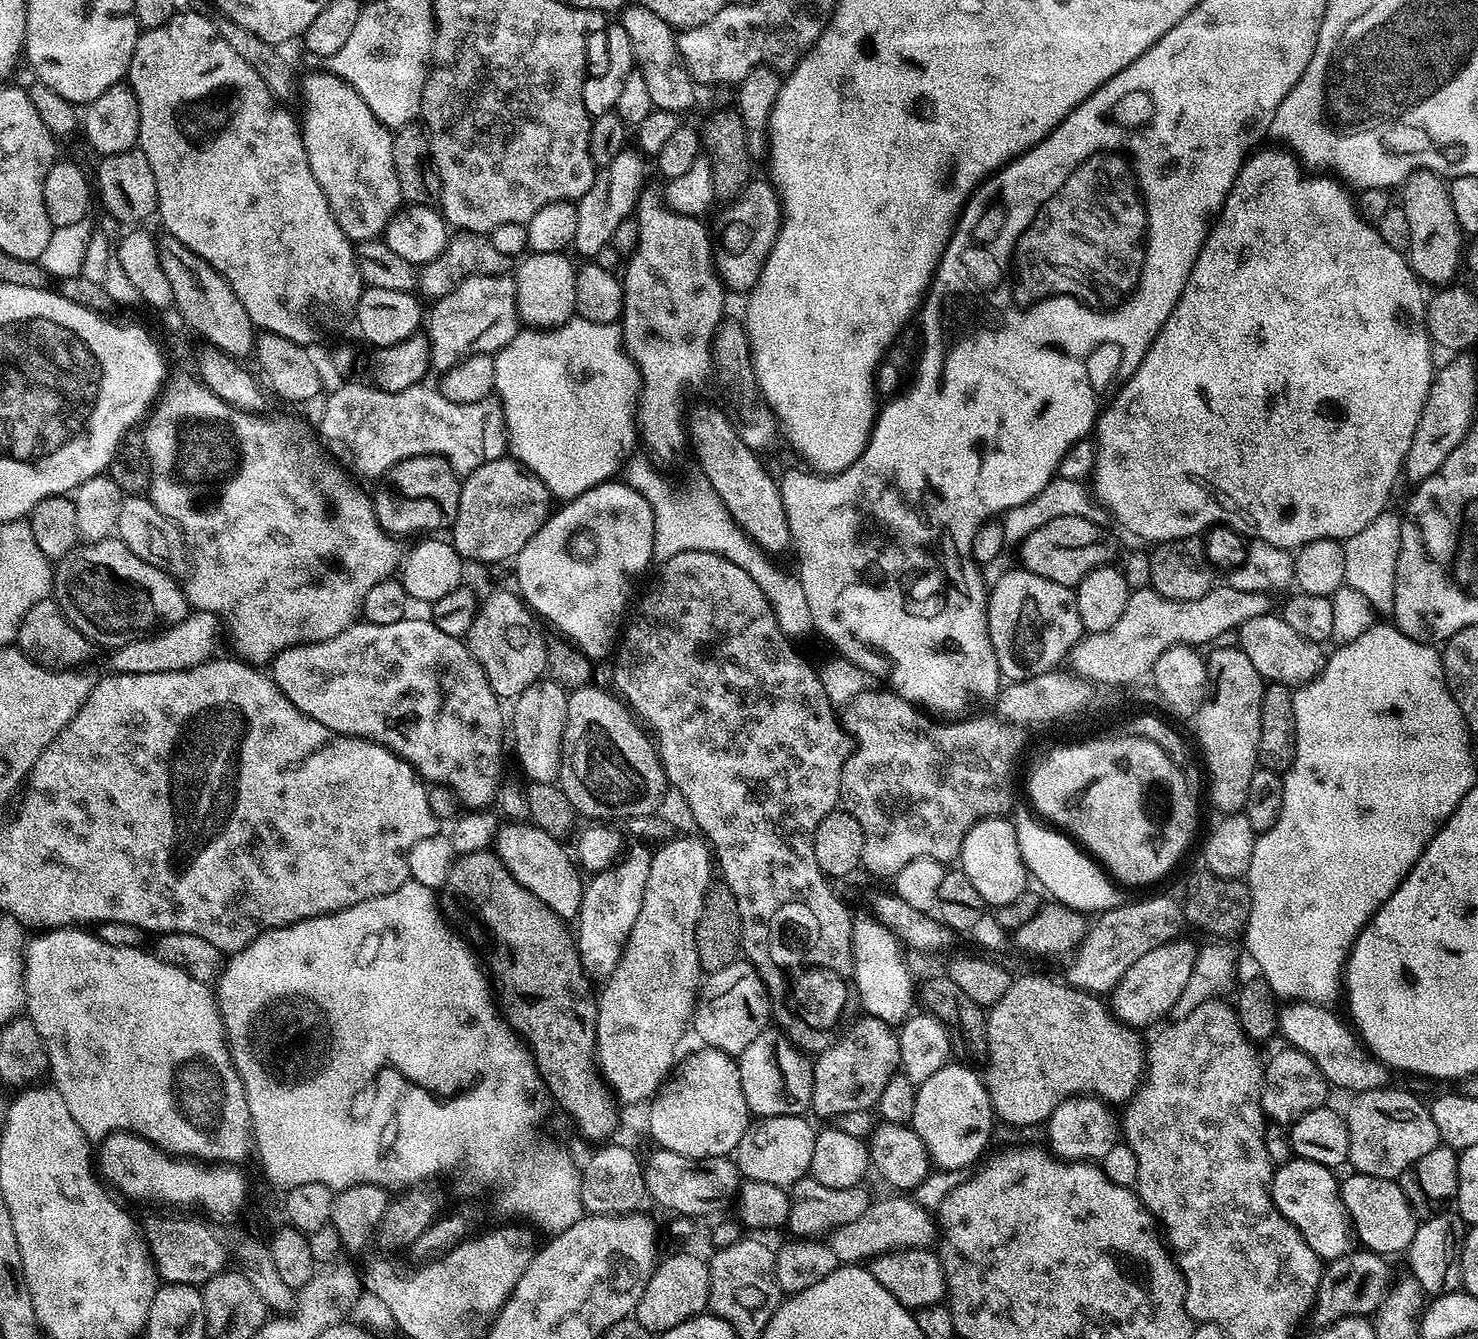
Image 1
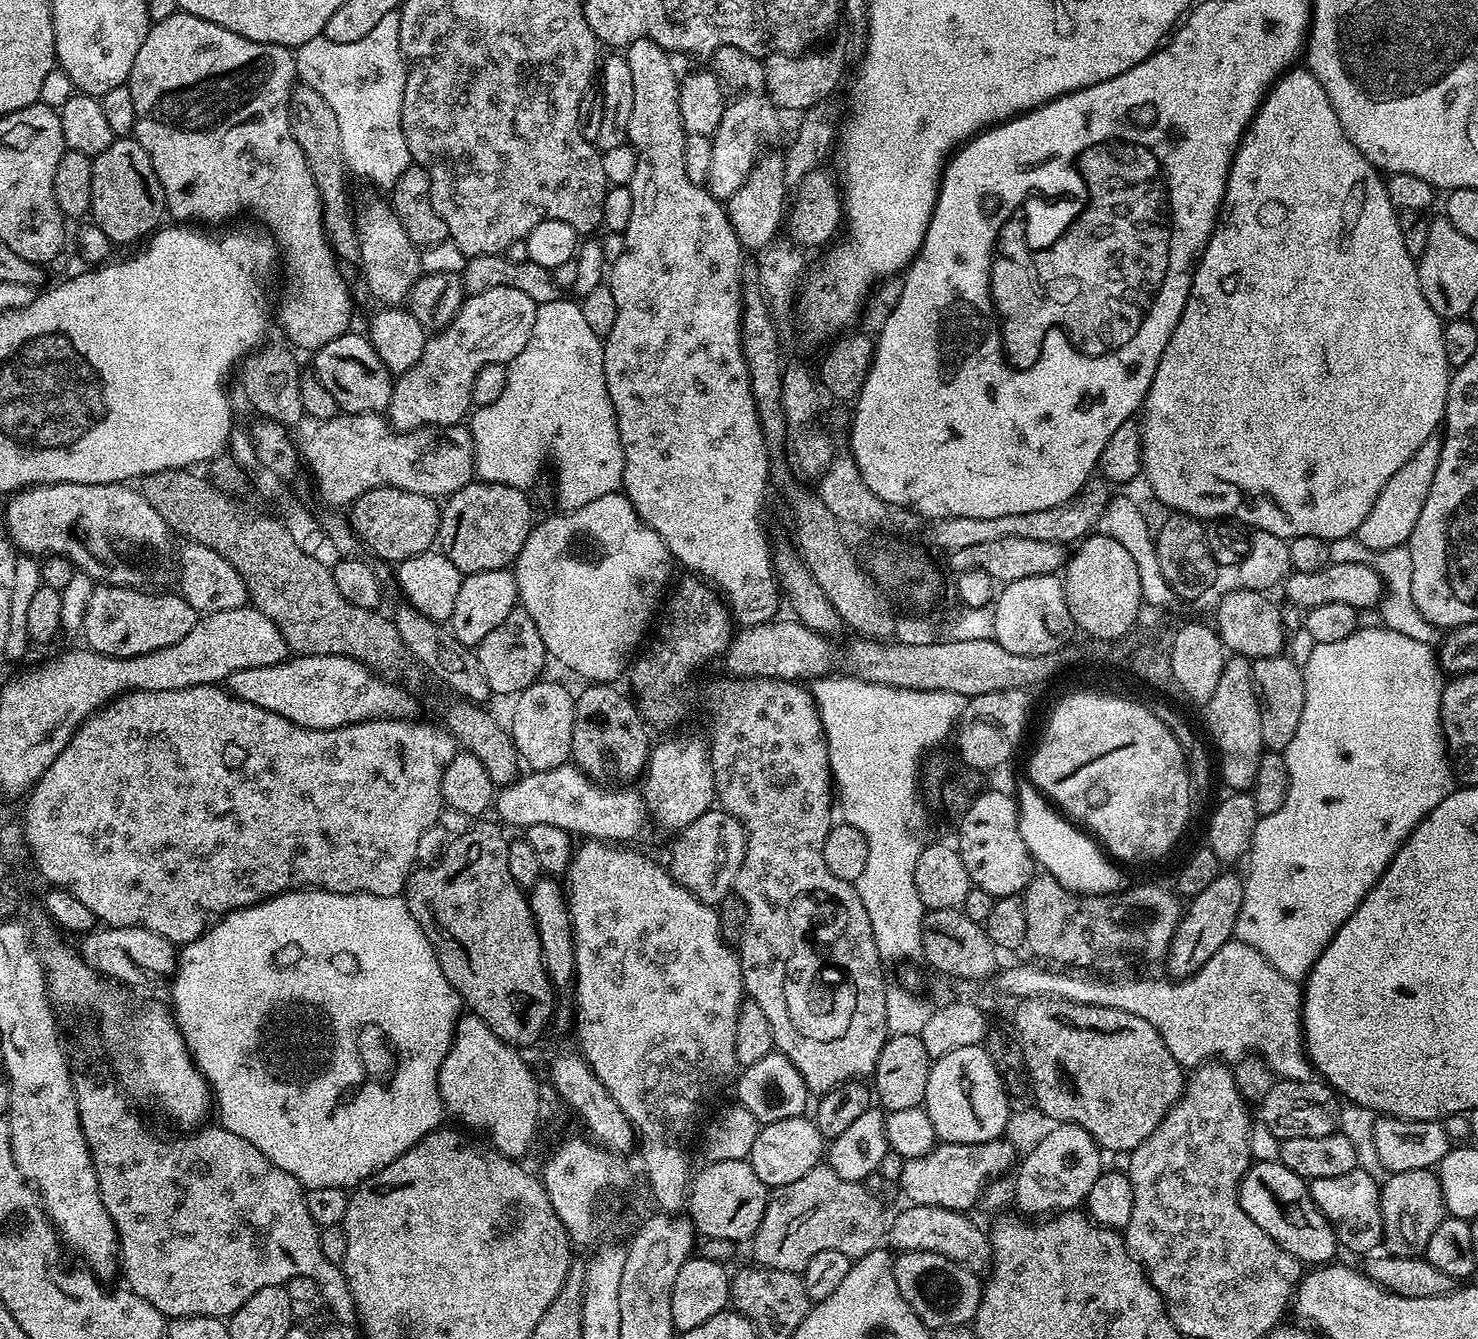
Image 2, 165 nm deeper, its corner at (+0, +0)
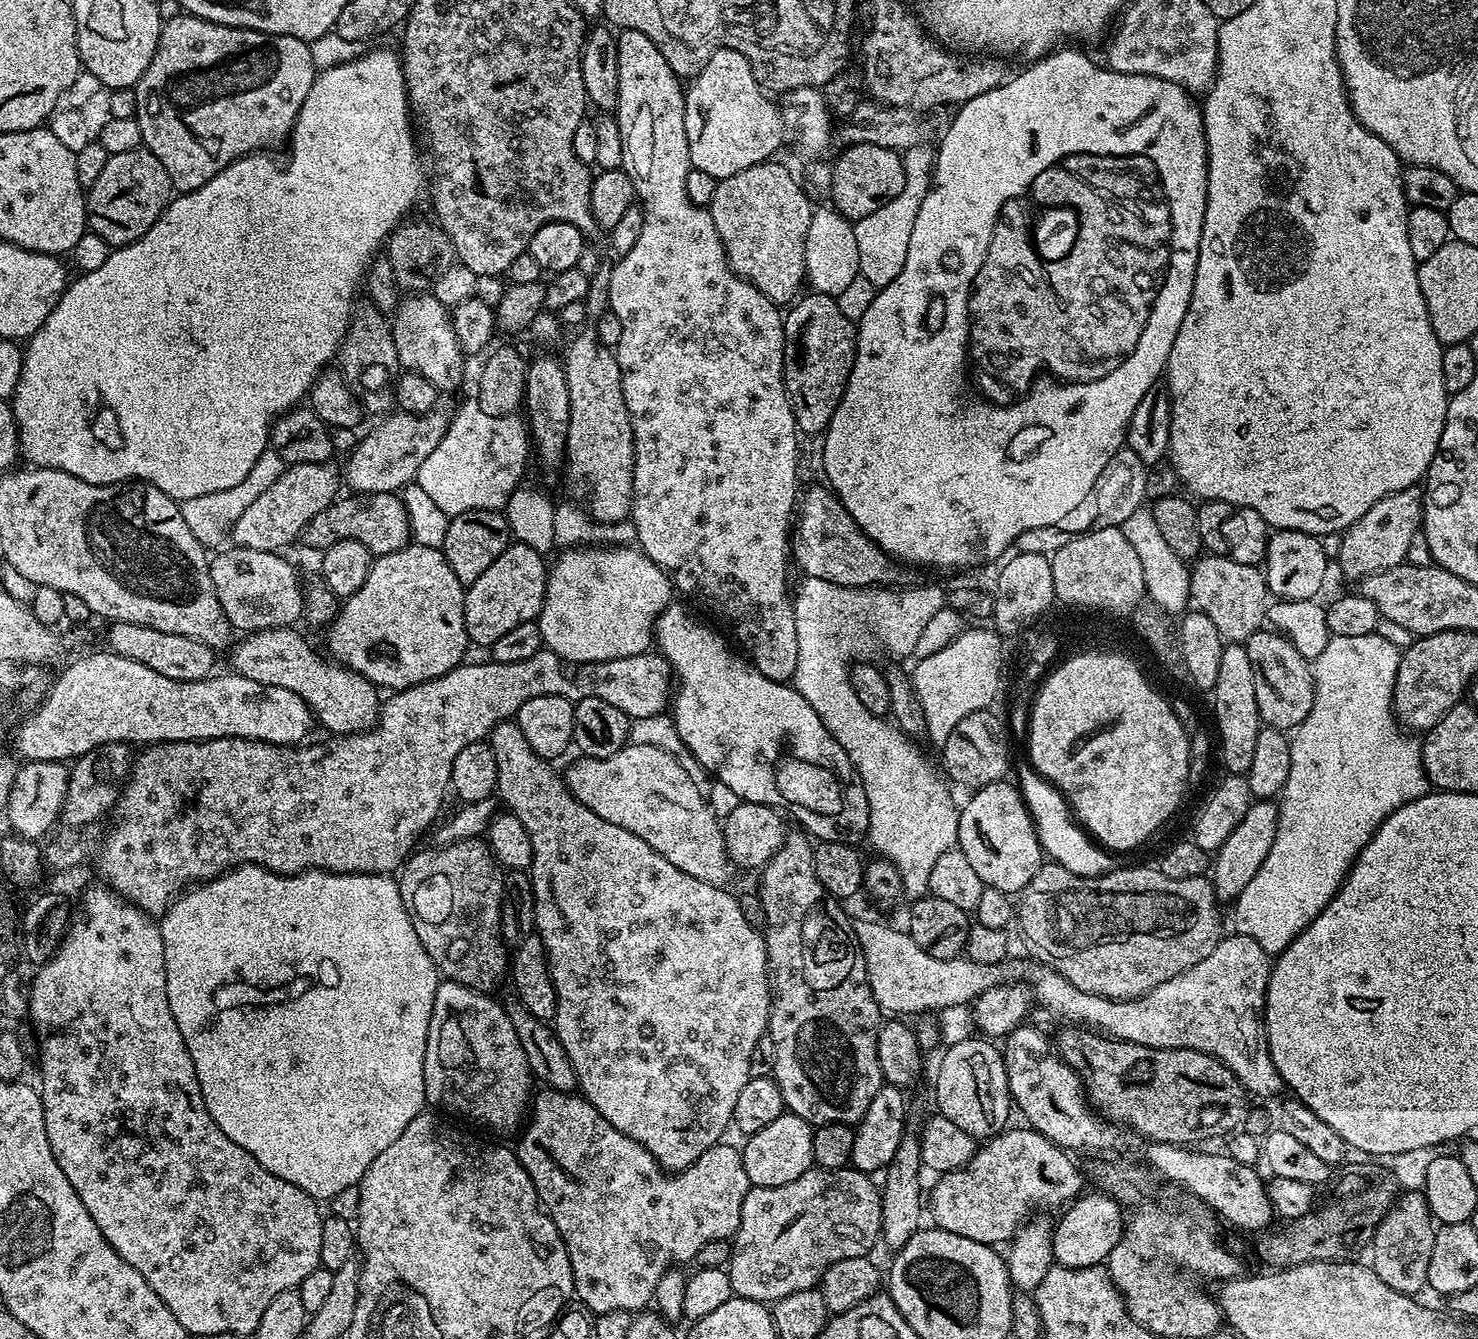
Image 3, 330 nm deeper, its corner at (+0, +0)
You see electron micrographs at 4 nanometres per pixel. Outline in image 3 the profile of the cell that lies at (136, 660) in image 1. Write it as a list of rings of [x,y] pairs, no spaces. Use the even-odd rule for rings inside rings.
[[[295,627],[267,628],[261,632],[254,632],[243,637],[244,641],[240,645],[237,643],[231,649],[232,664],[235,675],[245,676],[259,684],[269,684],[270,686],[282,686],[282,690],[294,690],[306,702],[306,706],[312,711],[315,723],[320,724],[326,731],[332,732],[336,736],[354,736],[368,731],[376,725],[378,719],[378,700],[376,695],[378,689],[375,684],[366,679],[362,674],[351,672],[336,662],[323,660],[320,656],[312,653],[312,648],[296,633]]]

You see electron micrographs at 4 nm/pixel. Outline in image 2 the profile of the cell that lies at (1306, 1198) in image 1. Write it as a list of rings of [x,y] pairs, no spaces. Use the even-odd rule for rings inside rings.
[[[1279,1160],[1274,1162],[1255,1162],[1243,1178],[1240,1179],[1240,1205],[1246,1214],[1282,1250],[1286,1250],[1295,1260],[1304,1266],[1323,1266],[1333,1259],[1338,1252],[1338,1241],[1328,1219],[1314,1206],[1308,1192],[1309,1181],[1303,1176],[1294,1174]]]

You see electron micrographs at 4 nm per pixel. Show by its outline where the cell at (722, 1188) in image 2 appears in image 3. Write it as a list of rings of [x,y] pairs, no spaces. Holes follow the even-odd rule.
[[[545,1087],[541,1091],[537,1091],[531,1101],[530,1115],[519,1133],[519,1136],[521,1135],[520,1141],[514,1144],[514,1151],[520,1160],[520,1164],[526,1170],[526,1174],[530,1174],[530,1178],[534,1182],[536,1197],[540,1200],[548,1217],[554,1222],[558,1234],[564,1240],[566,1254],[570,1258],[570,1266],[572,1267],[572,1286],[575,1299],[577,1301],[580,1299],[585,1304],[583,1307],[589,1313],[632,1312],[631,1314],[636,1314],[647,1309],[651,1305],[648,1303],[651,1302],[652,1295],[658,1292],[660,1288],[660,1279],[673,1265],[684,1266],[680,1264],[686,1263],[687,1260],[688,1263],[695,1261],[698,1250],[702,1250],[702,1246],[706,1246],[706,1242],[731,1241],[735,1237],[742,1218],[742,1202],[750,1187],[746,1178],[744,1157],[737,1145],[735,1148],[734,1145],[728,1144],[729,1142],[715,1144],[710,1150],[706,1150],[706,1154],[702,1154],[702,1158],[698,1158],[698,1162],[694,1162],[689,1168],[682,1172],[669,1174],[656,1163],[655,1158],[642,1145],[634,1142],[634,1138],[626,1138],[626,1134],[622,1134],[622,1130],[614,1130],[614,1126],[610,1126],[610,1122],[606,1122],[606,1118],[602,1118],[602,1114],[598,1114],[598,1110],[594,1110],[592,1103],[584,1099],[583,1095],[577,1094],[575,1091],[559,1092],[550,1087]]]

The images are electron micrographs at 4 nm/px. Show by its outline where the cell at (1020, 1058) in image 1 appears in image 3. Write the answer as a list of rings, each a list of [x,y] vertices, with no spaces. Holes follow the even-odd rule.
[[[1078,1026],[1064,1027],[1056,1040],[1054,1036],[1055,1047],[1059,1056],[1080,1075],[1080,1083],[1092,1107],[1109,1121],[1125,1129],[1133,1128],[1138,1135],[1145,1136],[1145,1141],[1192,1146],[1197,1143],[1195,1140],[1208,1140],[1211,1136],[1227,1137],[1237,1131],[1248,1116],[1249,1093],[1245,1092],[1235,1074],[1210,1054],[1185,1048],[1147,1048],[1129,1040],[1113,1040]]]

